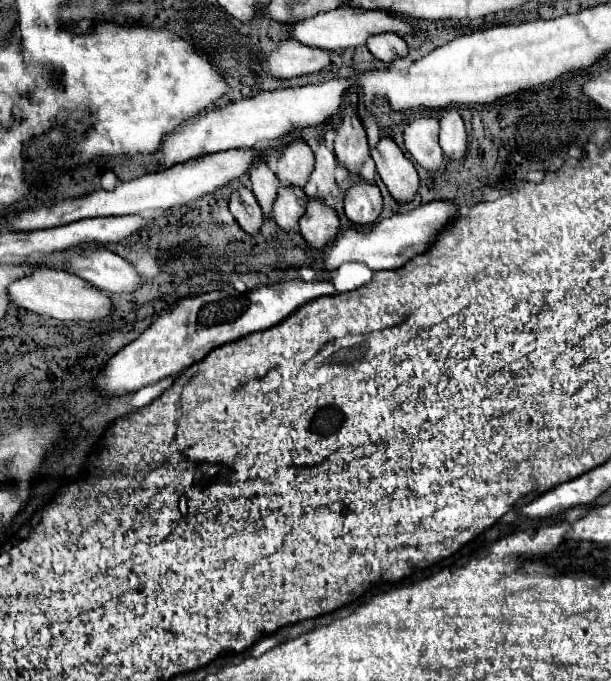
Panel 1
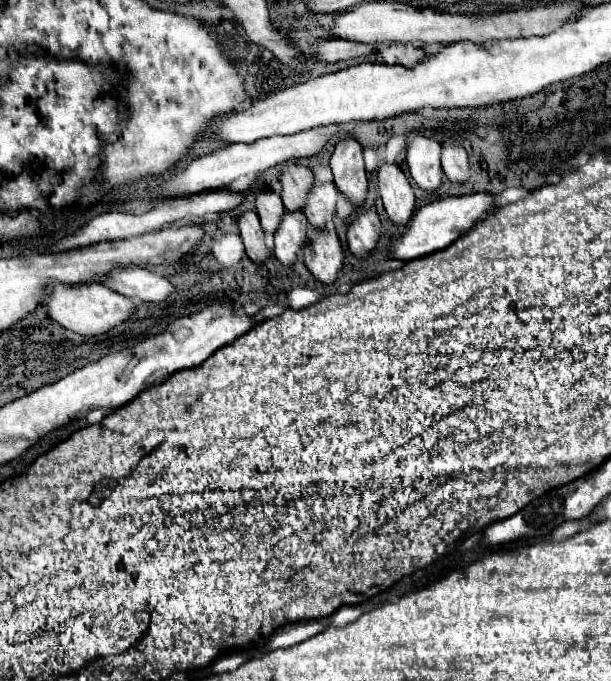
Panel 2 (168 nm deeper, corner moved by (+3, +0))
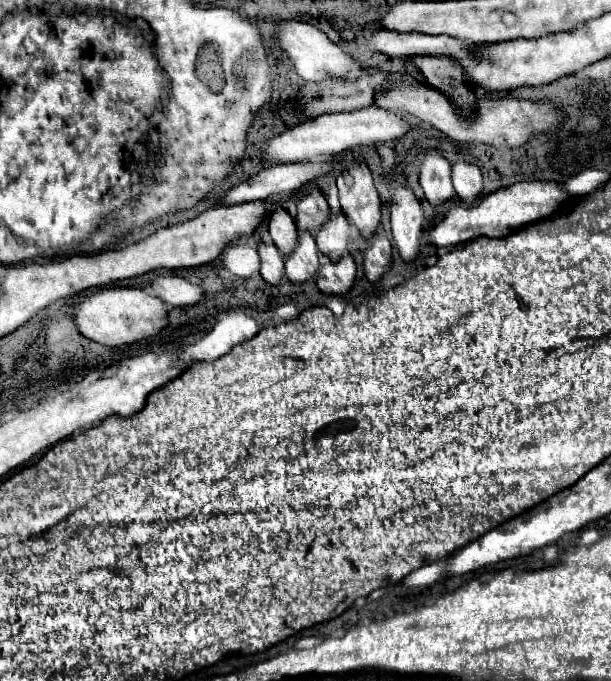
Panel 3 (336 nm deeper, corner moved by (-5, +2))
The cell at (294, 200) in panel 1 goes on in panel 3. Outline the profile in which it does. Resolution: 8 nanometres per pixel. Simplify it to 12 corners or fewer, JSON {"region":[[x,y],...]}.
{"region":[[298,230],[284,256],[290,282],[318,272],[318,248],[308,230]]}

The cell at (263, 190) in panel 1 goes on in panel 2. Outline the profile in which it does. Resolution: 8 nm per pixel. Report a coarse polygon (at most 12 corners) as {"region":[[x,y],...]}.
{"region":[[268,188],[256,194],[256,214],[266,234],[274,234],[286,208]]}

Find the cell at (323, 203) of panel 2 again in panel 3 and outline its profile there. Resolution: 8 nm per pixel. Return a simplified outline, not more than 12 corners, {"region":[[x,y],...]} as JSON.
{"region":[[330,212],[316,232],[316,244],[330,260],[348,246],[344,212]]}

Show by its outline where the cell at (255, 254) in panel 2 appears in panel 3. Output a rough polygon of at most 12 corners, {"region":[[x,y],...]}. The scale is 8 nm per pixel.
{"region":[[258,244],[260,274],[268,284],[284,276],[284,260],[274,244]]}

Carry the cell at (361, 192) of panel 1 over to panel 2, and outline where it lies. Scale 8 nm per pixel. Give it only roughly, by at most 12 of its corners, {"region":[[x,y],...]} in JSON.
{"region":[[376,210],[348,226],[348,248],[368,258],[380,240]]}

